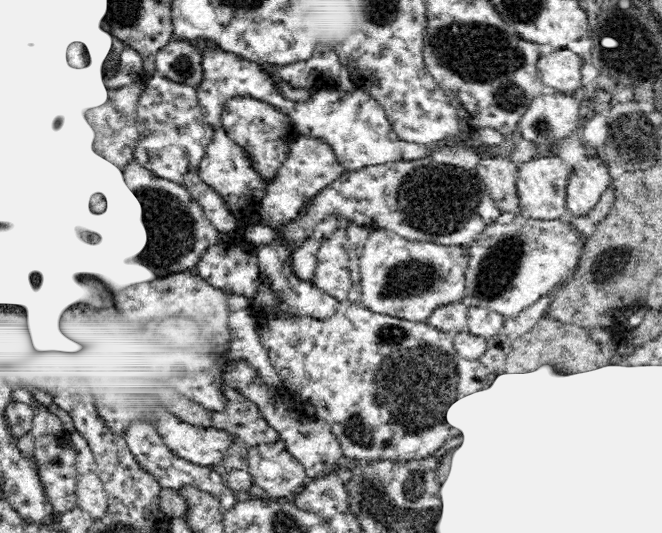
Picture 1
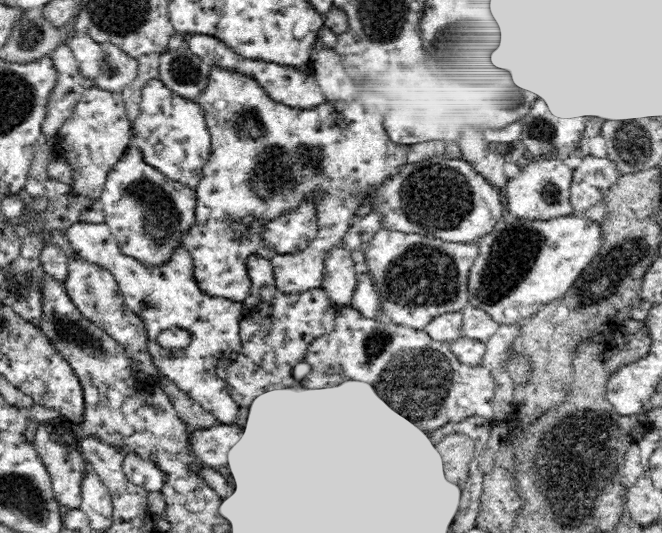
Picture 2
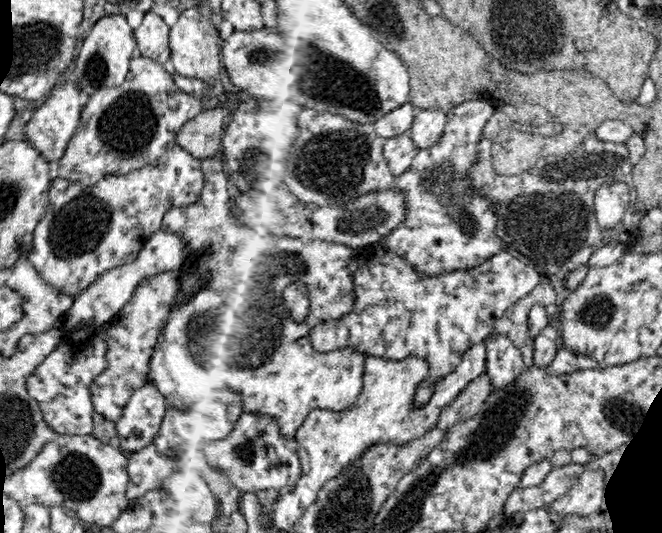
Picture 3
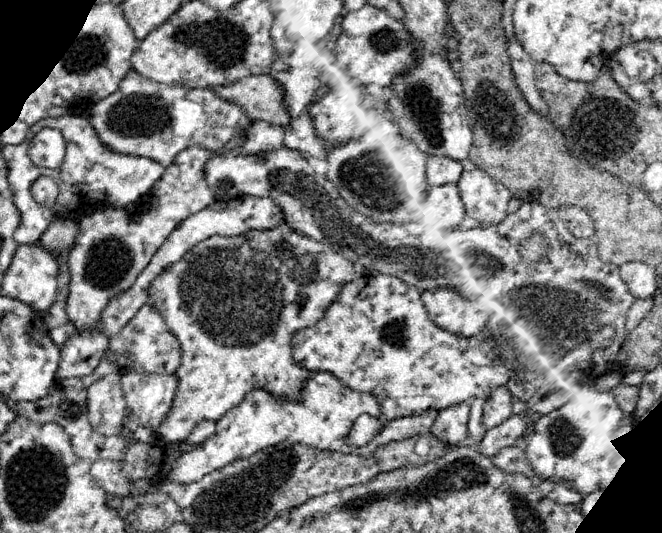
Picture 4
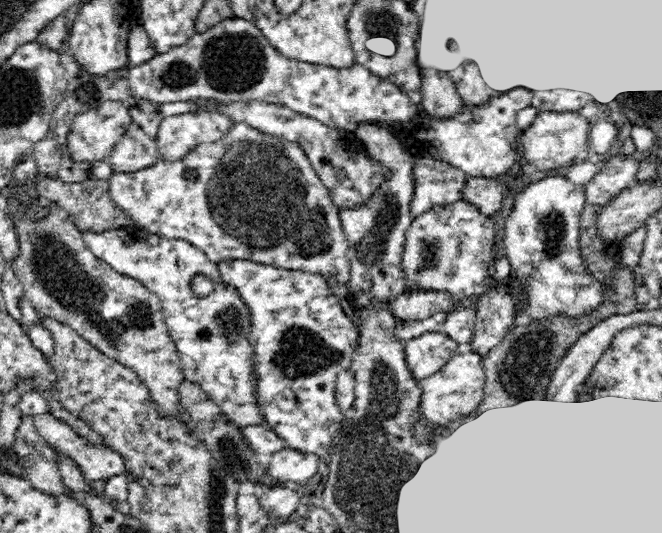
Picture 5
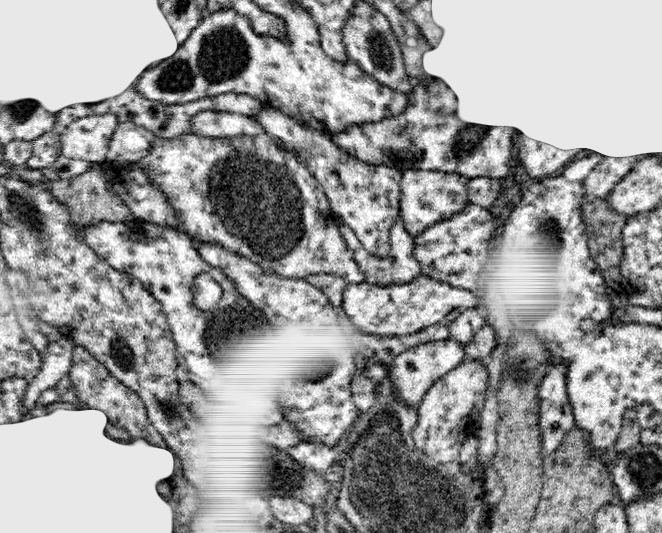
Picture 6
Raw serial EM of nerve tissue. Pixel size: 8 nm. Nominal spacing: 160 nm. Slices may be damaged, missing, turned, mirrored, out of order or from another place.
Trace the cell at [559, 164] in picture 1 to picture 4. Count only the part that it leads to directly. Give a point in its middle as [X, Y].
[372, 44]

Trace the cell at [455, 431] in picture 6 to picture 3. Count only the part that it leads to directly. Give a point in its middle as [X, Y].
[428, 124]

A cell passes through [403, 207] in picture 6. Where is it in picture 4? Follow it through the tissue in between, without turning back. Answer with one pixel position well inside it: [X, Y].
[300, 136]

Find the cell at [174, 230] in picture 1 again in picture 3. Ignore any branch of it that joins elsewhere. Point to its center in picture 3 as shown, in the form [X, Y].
[259, 454]

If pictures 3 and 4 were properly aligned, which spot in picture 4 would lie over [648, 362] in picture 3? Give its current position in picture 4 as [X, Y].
[581, 503]

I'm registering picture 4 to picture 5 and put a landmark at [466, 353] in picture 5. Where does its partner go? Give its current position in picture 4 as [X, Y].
[466, 182]

